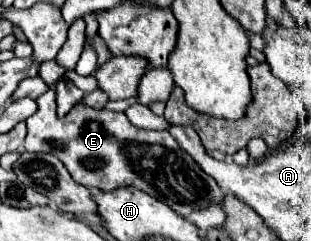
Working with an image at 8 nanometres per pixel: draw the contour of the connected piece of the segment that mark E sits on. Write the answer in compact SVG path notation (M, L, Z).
M51 88L37 98L39 110L27 118L27 138L23 150L49 152L57 156L75 182L87 188L135 186L171 206L177 214L189 216L193 210L221 204L223 192L199 164L175 142L167 130L143 130L133 126L125 114L95 110L79 100L63 118L57 116L57 92Z

